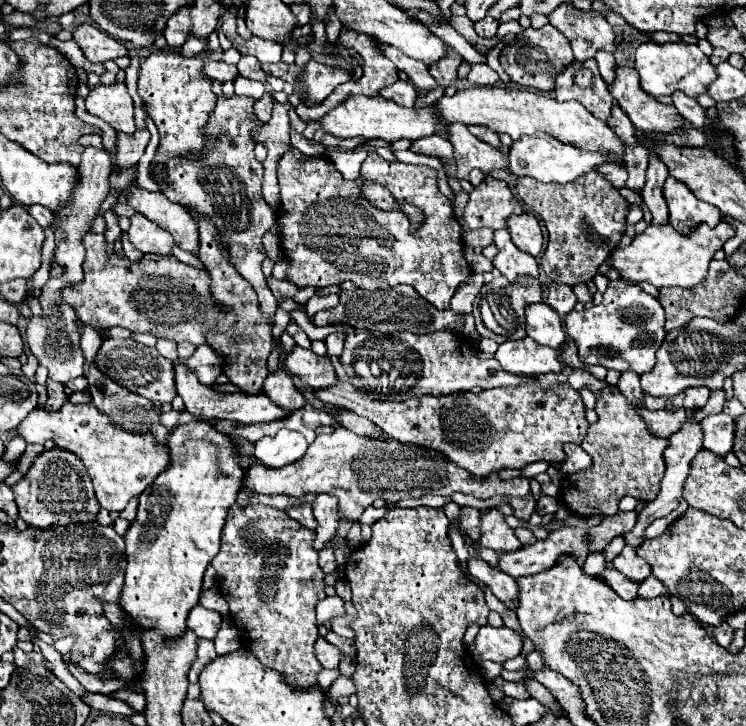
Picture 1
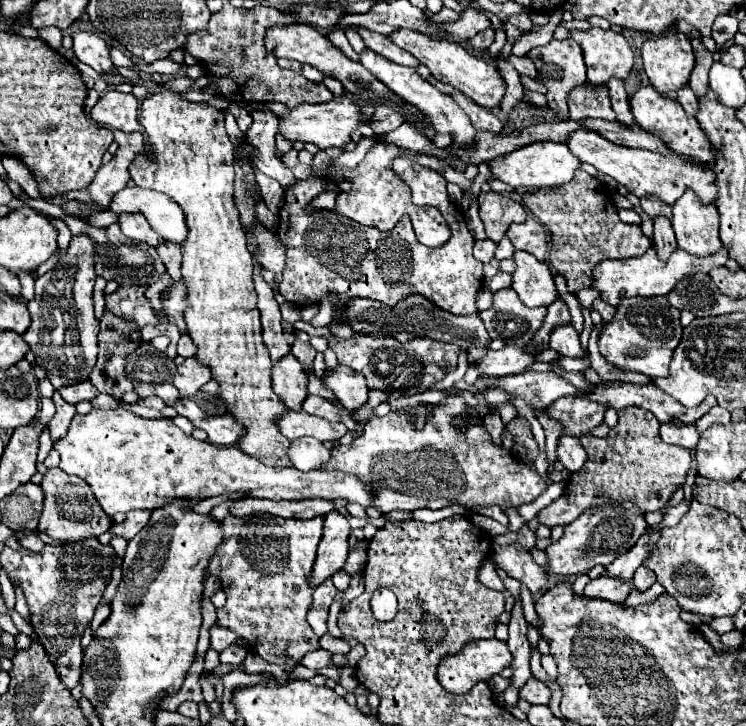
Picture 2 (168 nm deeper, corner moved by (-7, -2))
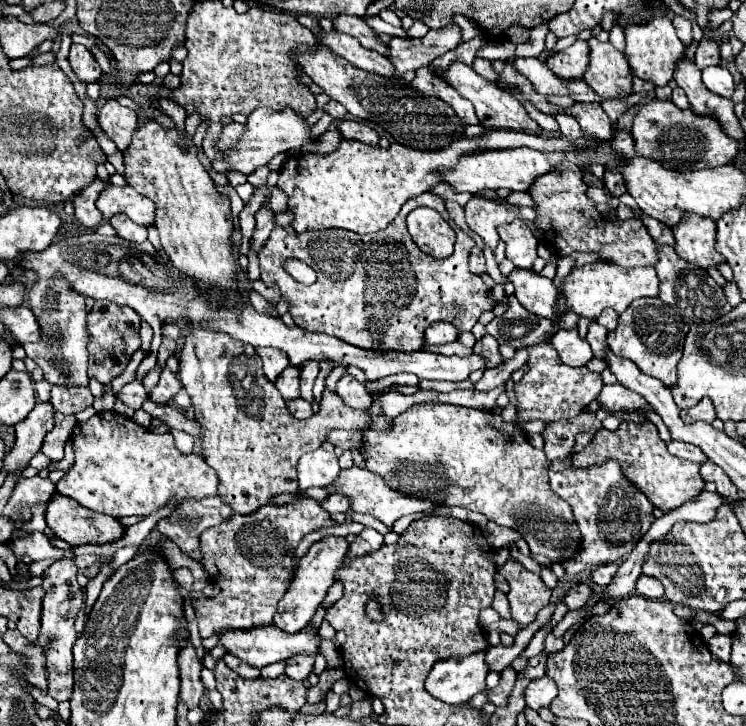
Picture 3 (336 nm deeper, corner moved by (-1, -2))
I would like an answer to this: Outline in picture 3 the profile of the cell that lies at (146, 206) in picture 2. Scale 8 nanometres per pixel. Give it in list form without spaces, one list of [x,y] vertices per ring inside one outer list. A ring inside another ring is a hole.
[[[111,186],[105,188],[105,192],[101,192],[99,200],[97,200],[97,208],[101,210],[103,218],[111,218],[113,214],[125,212],[133,222],[137,222],[139,226],[155,226],[155,202],[141,196],[137,190],[133,190],[131,186]]]

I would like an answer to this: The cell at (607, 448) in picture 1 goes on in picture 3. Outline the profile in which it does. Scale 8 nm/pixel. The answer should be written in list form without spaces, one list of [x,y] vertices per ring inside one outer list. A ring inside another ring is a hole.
[[[621,420],[619,430],[615,432],[599,430],[595,438],[581,452],[571,456],[573,468],[589,468],[595,464],[605,464],[607,460],[617,460],[623,476],[629,482],[633,482],[649,498],[649,502],[655,508],[663,512],[669,512],[681,506],[685,500],[691,500],[693,496],[697,496],[697,492],[703,490],[703,480],[699,476],[699,464],[673,456],[667,450],[665,442],[659,438],[655,424],[649,420],[639,422],[639,424]]]

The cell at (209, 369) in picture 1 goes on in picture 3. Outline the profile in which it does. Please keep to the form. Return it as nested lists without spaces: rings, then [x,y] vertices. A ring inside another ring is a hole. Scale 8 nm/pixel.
[[[165,366],[161,372],[159,384],[151,390],[151,400],[153,402],[169,402],[181,388],[183,388],[183,384],[181,384],[179,376]]]

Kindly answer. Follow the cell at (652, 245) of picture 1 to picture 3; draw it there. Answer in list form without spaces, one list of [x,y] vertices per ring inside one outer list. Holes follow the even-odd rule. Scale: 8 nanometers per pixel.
[[[593,262],[579,268],[573,268],[571,276],[565,278],[563,294],[567,296],[569,310],[577,312],[583,318],[597,318],[603,308],[613,308],[615,312],[623,312],[635,298],[643,296],[657,296],[659,294],[661,280],[655,274],[655,268],[651,266],[639,266],[639,268],[617,268],[615,264],[605,262]]]

